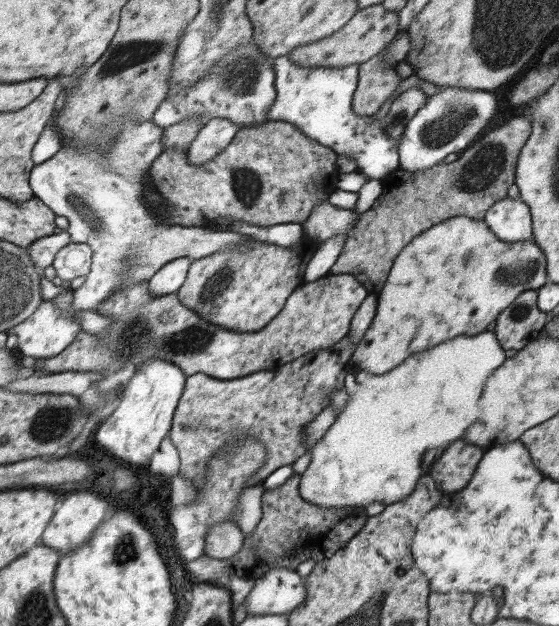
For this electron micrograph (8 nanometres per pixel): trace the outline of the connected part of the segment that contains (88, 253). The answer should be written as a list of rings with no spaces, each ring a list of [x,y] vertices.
[[[74,244],[63,247],[55,256],[53,267],[56,276],[65,281],[71,281],[75,277],[83,277],[91,270],[91,258],[93,251],[87,244]]]

